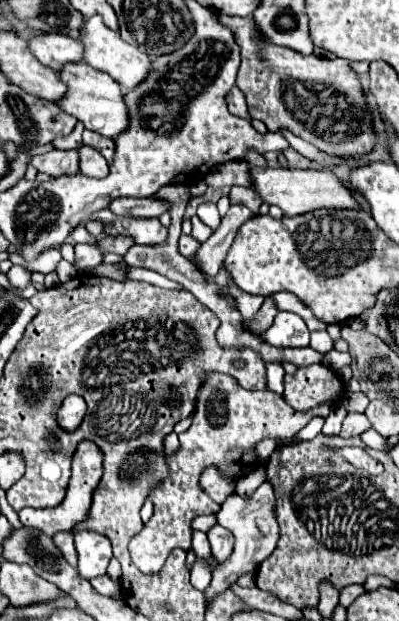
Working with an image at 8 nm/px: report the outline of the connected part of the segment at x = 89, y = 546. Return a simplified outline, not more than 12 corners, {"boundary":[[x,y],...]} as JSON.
{"boundary":[[75,533],[77,571],[91,581],[113,557],[105,535]]}

